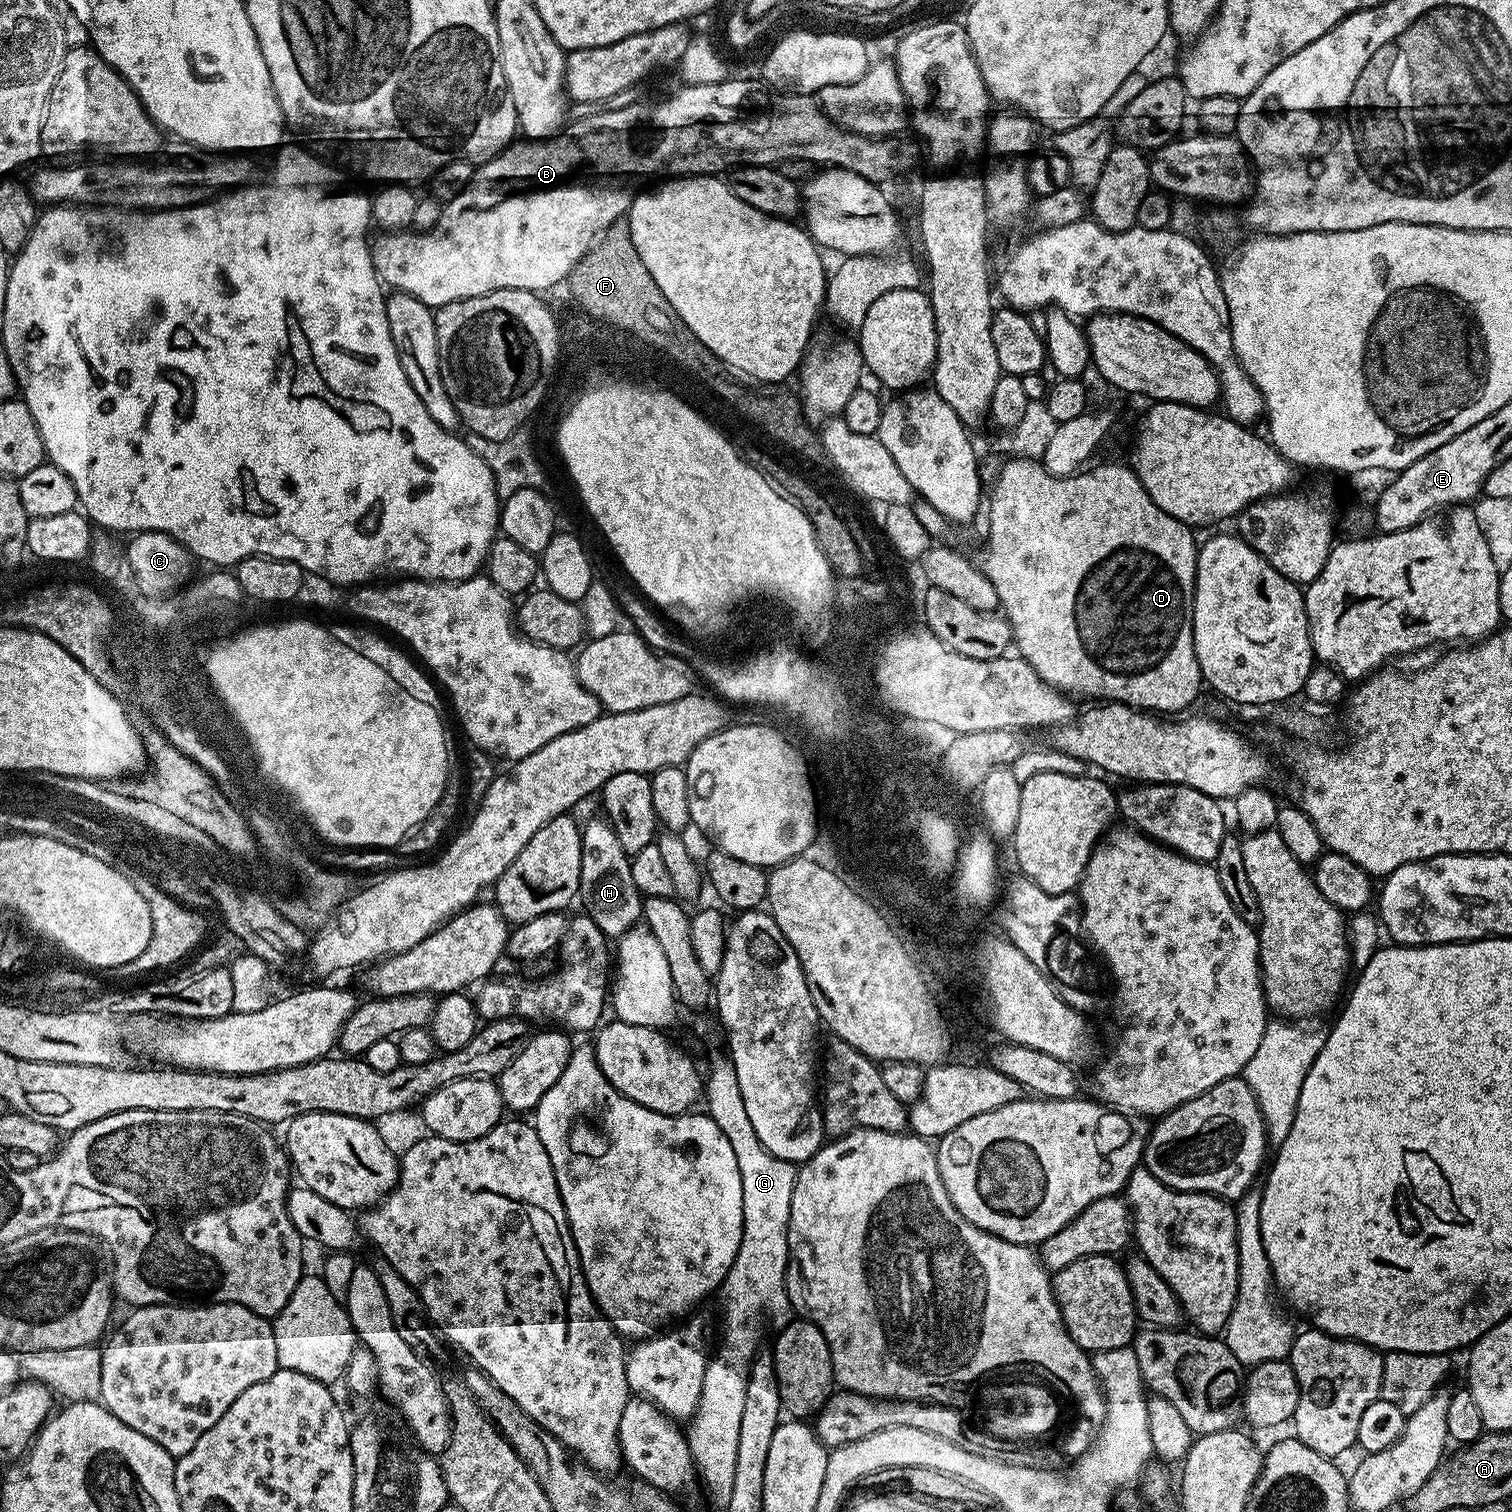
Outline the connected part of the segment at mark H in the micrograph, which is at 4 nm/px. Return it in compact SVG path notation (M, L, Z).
M598 815L581 829L582 865L579 871L580 900L595 925L609 938L619 938L643 917L643 901L630 871L631 857L620 843L609 821Z

